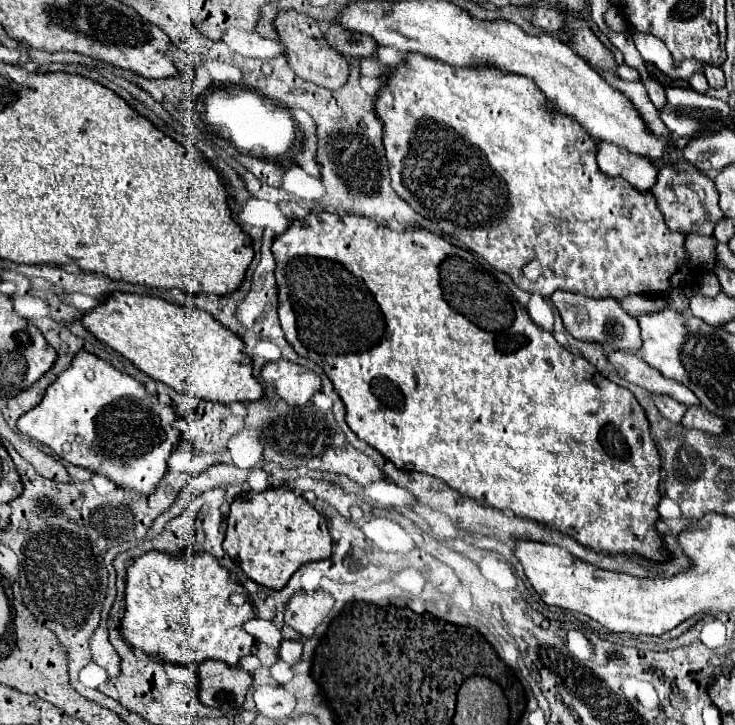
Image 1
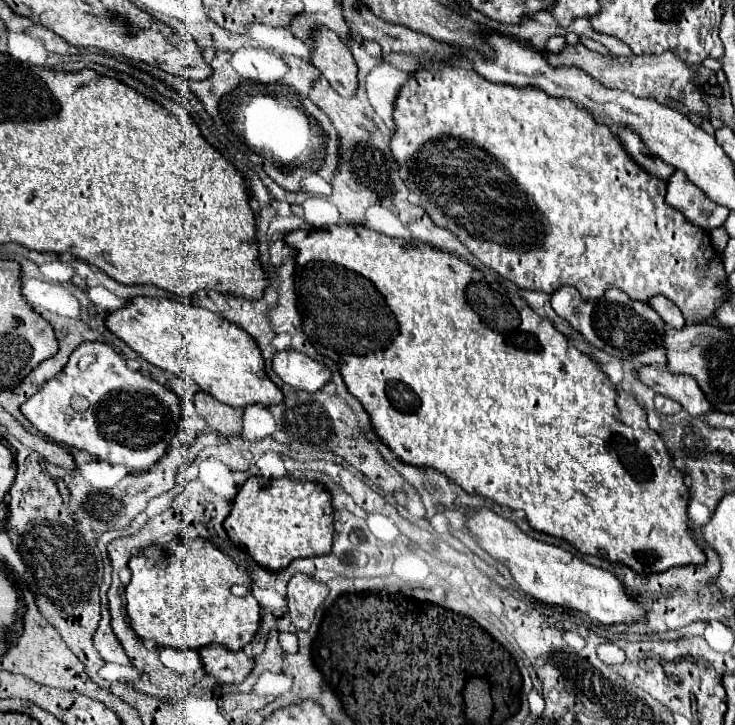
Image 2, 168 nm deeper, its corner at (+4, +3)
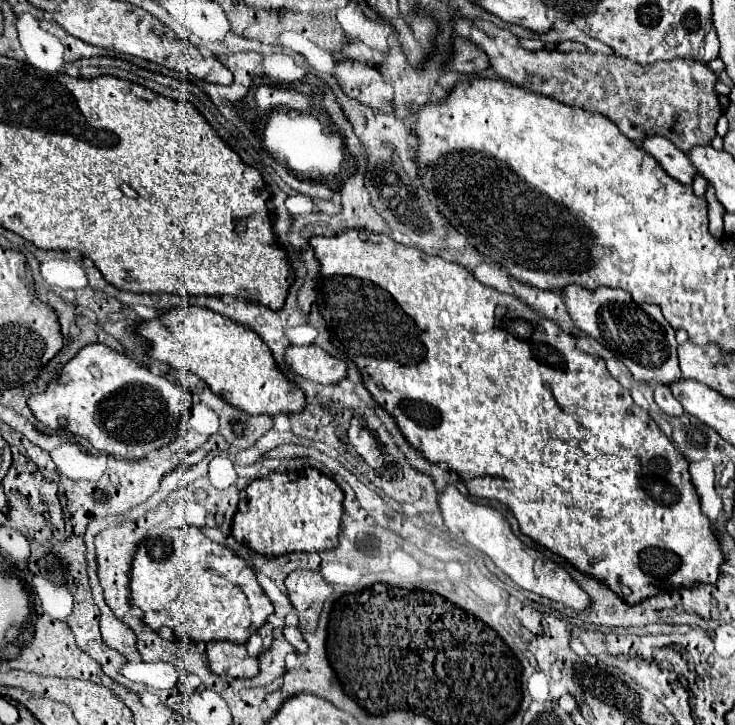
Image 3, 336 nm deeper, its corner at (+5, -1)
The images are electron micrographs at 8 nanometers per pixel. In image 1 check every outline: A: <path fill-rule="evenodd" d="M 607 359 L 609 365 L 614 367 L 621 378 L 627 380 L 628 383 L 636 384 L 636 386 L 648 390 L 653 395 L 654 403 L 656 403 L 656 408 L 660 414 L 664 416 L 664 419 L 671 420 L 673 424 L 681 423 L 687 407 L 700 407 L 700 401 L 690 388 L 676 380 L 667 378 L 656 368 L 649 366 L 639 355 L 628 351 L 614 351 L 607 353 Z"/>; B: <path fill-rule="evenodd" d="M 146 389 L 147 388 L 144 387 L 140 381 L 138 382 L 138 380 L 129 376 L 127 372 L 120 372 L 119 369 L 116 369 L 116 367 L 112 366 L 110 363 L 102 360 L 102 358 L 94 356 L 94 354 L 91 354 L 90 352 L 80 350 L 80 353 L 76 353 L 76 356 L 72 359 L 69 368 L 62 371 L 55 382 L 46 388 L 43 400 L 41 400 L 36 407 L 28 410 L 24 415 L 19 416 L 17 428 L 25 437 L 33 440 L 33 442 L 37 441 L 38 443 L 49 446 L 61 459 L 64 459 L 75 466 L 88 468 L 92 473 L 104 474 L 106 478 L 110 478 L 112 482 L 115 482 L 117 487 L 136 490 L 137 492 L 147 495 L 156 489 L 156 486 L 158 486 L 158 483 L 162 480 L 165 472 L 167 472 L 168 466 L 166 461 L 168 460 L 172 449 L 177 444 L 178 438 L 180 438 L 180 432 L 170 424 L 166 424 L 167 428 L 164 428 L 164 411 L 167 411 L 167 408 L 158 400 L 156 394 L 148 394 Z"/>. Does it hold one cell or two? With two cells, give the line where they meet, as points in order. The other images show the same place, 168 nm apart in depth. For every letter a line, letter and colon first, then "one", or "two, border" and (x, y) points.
A: two, border (653, 395), (665, 394), (687, 406)
B: one

